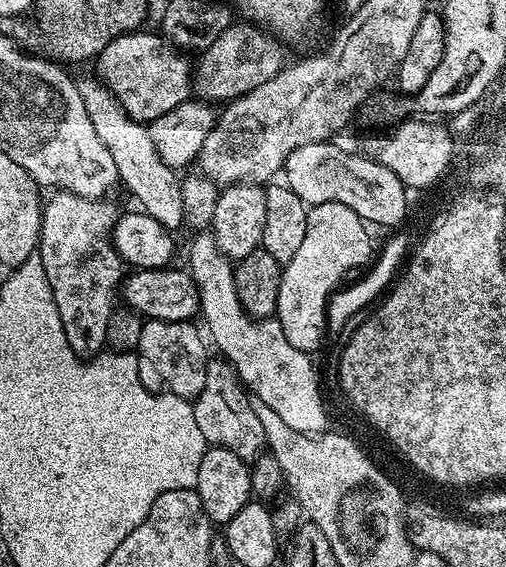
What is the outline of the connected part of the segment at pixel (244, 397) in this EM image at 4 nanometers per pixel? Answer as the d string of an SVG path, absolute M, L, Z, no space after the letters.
M215 357L208 362L205 389L195 396L193 406L197 429L201 429L201 437L205 437L210 446L227 448L248 463L264 452L267 443L265 428L257 418L257 413L253 413L247 387L226 359Z

